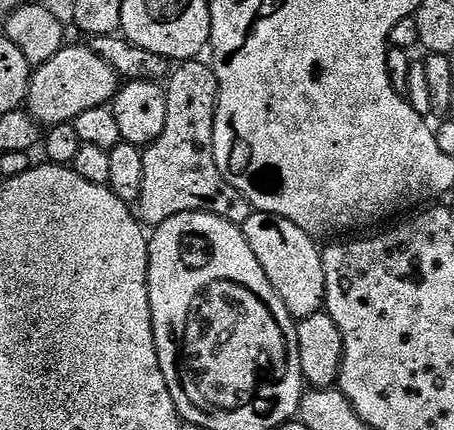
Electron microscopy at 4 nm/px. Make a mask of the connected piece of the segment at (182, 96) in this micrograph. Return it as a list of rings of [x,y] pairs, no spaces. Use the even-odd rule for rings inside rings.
[[[180,63],[165,84],[165,130],[161,130],[153,143],[146,145],[143,153],[145,179],[141,182],[137,216],[147,226],[164,224],[182,212],[211,212],[242,226],[253,211],[247,199],[224,178],[221,170],[217,170],[213,126],[219,87],[214,71],[206,63],[199,63]]]

